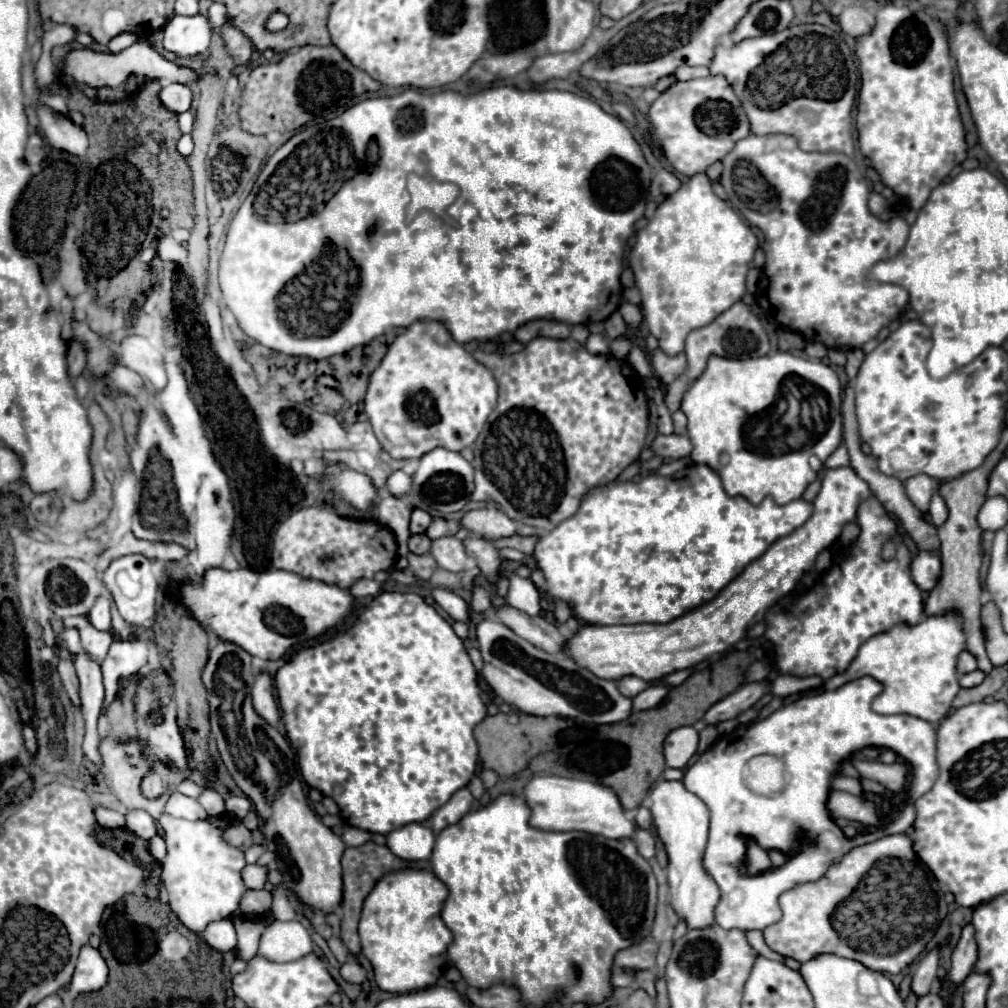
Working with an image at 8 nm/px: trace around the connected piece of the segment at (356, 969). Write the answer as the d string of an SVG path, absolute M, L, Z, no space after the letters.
M348 959L348 961L342 963L342 967L340 967L340 977L342 977L344 981L348 981L348 983L360 985L360 983L366 979L366 971L362 969L362 965L360 965L358 961Z

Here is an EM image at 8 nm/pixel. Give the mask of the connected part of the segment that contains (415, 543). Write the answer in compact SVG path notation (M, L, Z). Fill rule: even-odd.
M412 535L410 541L408 541L408 549L416 555L422 555L422 553L428 553L430 549L430 537L428 535Z

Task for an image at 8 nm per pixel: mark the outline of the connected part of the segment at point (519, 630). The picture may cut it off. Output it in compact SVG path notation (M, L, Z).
M500 605L494 609L494 613L496 613L498 621L504 623L506 627L510 627L516 635L520 635L522 639L530 641L532 645L536 645L548 653L560 653L566 643L566 637L558 631L558 627L548 623L540 615L532 617L510 605Z

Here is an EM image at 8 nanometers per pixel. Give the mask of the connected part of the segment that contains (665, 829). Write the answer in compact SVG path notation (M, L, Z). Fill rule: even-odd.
M656 781L650 789L650 799L654 827L668 853L666 871L670 887L670 907L680 919L686 921L688 929L706 929L714 925L714 907L720 901L720 889L702 865L708 841L708 809L696 795L684 789L682 781Z

